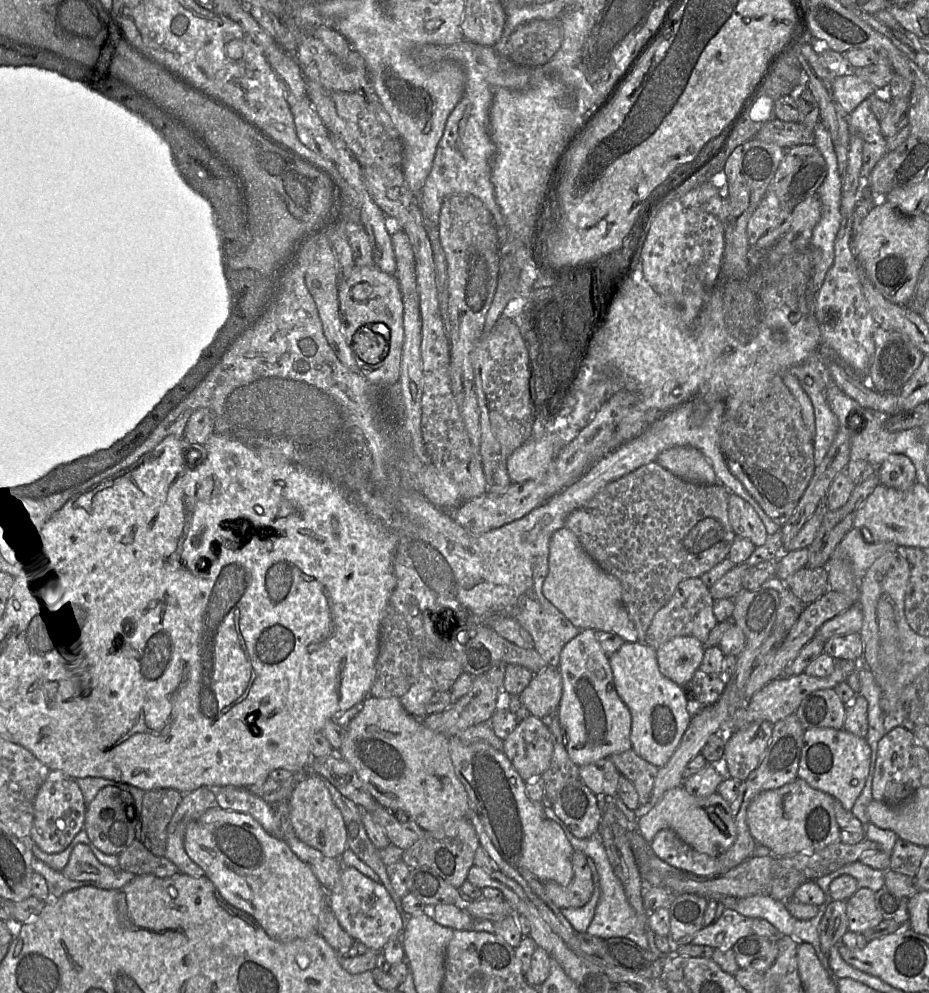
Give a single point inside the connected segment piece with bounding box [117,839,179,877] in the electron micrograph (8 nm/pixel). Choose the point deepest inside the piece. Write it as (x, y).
(136, 858)

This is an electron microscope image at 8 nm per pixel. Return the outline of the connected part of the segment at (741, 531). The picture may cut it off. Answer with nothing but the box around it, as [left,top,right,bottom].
[728,492,768,547]

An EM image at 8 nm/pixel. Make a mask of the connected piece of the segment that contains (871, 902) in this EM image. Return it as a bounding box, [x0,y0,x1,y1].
[845,888,884,934]

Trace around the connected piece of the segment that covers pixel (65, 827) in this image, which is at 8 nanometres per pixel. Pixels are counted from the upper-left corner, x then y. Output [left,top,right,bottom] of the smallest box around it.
[30,770,86,853]

